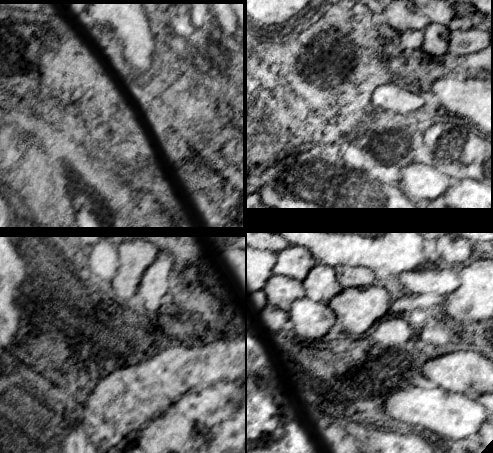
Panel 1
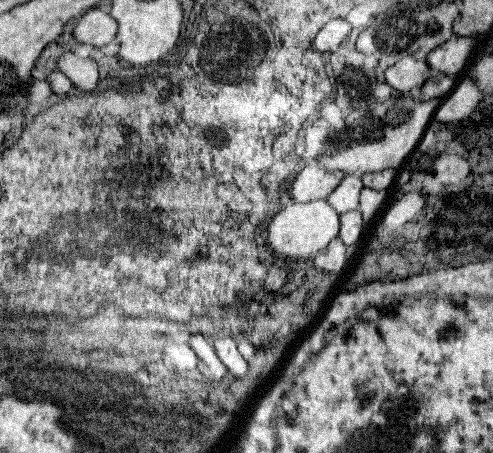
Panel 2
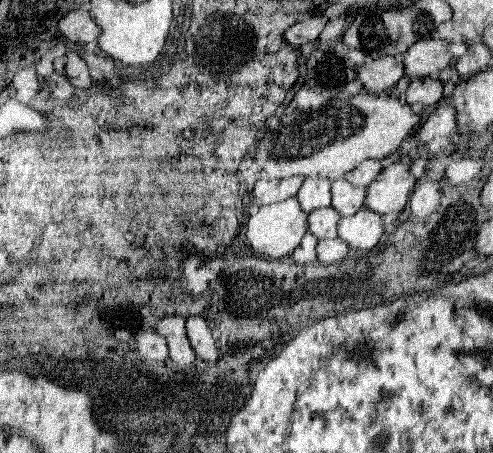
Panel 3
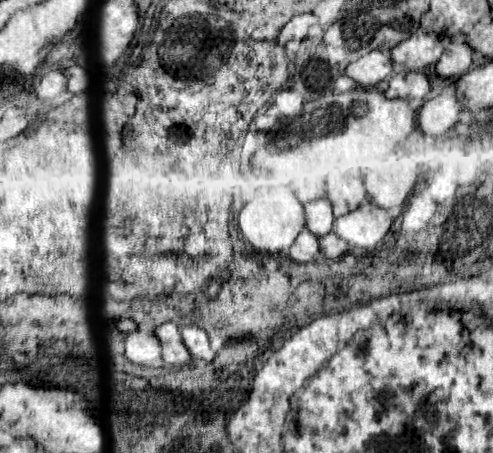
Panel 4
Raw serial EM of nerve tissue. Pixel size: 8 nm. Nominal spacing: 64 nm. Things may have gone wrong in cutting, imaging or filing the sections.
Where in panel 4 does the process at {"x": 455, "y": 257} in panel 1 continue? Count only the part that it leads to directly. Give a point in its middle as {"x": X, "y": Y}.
{"x": 404, "y": 86}

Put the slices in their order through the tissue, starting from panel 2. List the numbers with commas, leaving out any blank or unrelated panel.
2, 4, 3, 1

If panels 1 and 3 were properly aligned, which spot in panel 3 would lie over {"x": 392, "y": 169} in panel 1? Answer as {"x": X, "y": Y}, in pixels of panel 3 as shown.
{"x": 343, "y": 87}

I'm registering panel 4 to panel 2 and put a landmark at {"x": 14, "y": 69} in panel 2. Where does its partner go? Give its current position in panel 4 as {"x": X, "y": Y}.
{"x": 29, "y": 64}

